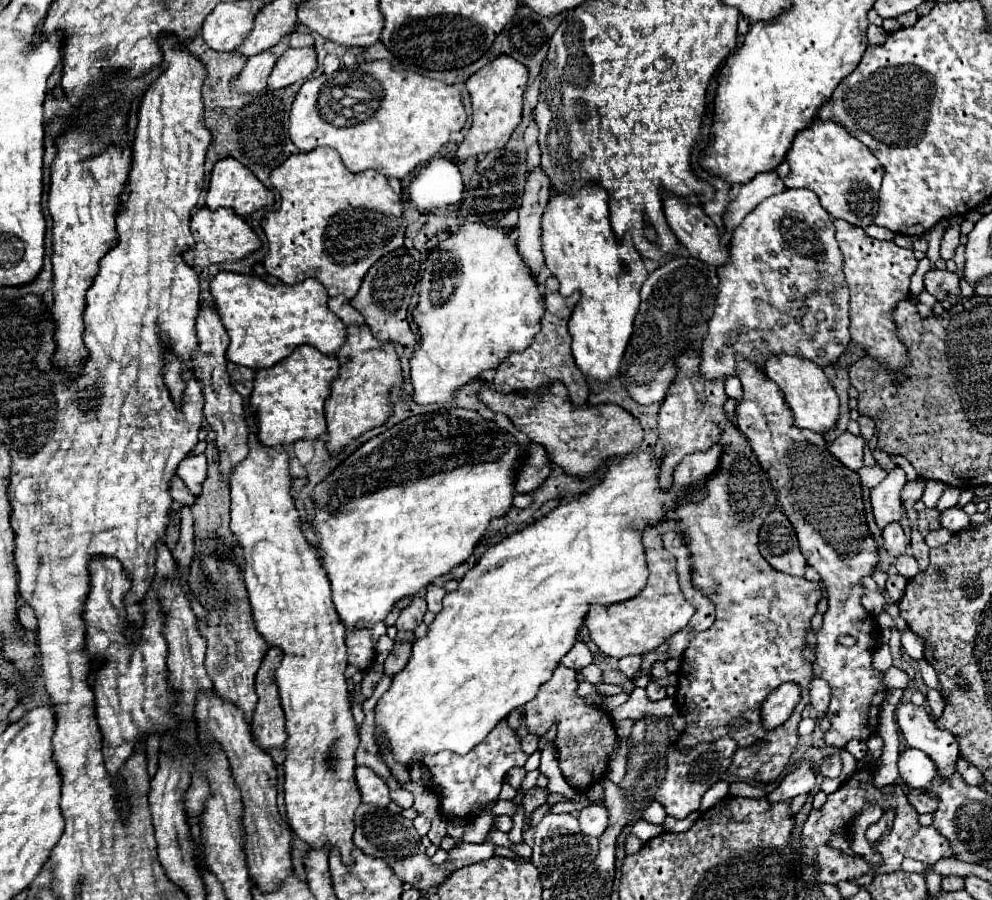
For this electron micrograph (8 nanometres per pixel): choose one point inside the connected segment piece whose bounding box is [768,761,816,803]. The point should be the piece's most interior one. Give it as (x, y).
(801, 780)

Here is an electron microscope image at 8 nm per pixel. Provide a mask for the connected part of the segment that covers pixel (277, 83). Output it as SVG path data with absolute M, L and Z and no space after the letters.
M314 47L286 49L280 55L278 65L274 67L274 73L270 75L268 89L288 87L300 79L306 79L316 71L316 67L318 67L318 59Z

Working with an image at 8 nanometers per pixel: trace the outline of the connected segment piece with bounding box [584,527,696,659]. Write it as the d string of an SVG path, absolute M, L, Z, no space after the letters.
M650 527L646 529L642 539L644 539L648 569L650 569L650 581L646 589L638 597L630 601L622 601L618 605L608 605L608 607L592 605L584 621L584 625L590 631L590 639L608 657L620 659L626 655L646 655L654 651L658 645L666 643L670 635L684 629L684 625L696 613L694 605L680 591L678 573L676 573L676 557L664 549L662 535L654 527Z

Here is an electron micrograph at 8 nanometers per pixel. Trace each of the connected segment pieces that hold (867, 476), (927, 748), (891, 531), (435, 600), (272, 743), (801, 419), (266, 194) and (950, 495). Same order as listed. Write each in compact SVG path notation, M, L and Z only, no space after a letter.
M874 465L874 467L862 467L862 469L858 471L860 483L862 483L864 487L874 487L874 485L882 483L886 475L888 475L888 473L886 473L880 465Z
M910 701L902 703L896 709L896 721L908 747L924 751L936 763L940 777L950 777L950 773L956 771L956 759L960 755L958 741L952 733L936 727L926 707L918 707Z
M900 523L896 525L888 525L882 533L882 541L884 541L884 549L892 555L892 557L898 557L898 555L904 555L906 553L906 547L910 543L908 535L902 531Z
M428 585L426 587L426 601L428 601L428 609L432 613L440 613L442 609L442 597L446 595L444 587L438 587L438 585Z
M270 647L256 673L258 705L252 721L252 733L254 733L252 737L260 749L282 747L286 741L284 713L278 697L278 685L274 681L274 673L280 661L282 661L282 651L278 647Z
M778 353L778 355L770 355L770 359L766 359L764 373L770 379L774 379L774 383L782 389L784 399L786 399L788 407L792 409L794 421L796 421L798 427L824 433L824 431L828 431L828 429L832 429L836 425L836 419L838 419L838 395L836 395L834 387L830 385L828 377L824 375L820 365L816 365L814 361L802 359L802 357Z
M226 157L222 161L218 161L214 165L214 171L212 171L212 179L210 179L210 189L206 193L206 207L216 211L220 207L226 207L226 209L232 209L236 215L240 217L246 217L262 207L268 207L272 205L276 199L274 199L274 193L258 181L258 177L246 169L242 163L234 161L232 157Z
M946 487L940 501L936 503L934 509L942 511L942 509L948 509L948 507L954 507L958 503L958 497L960 497L960 489L954 489L954 487Z

